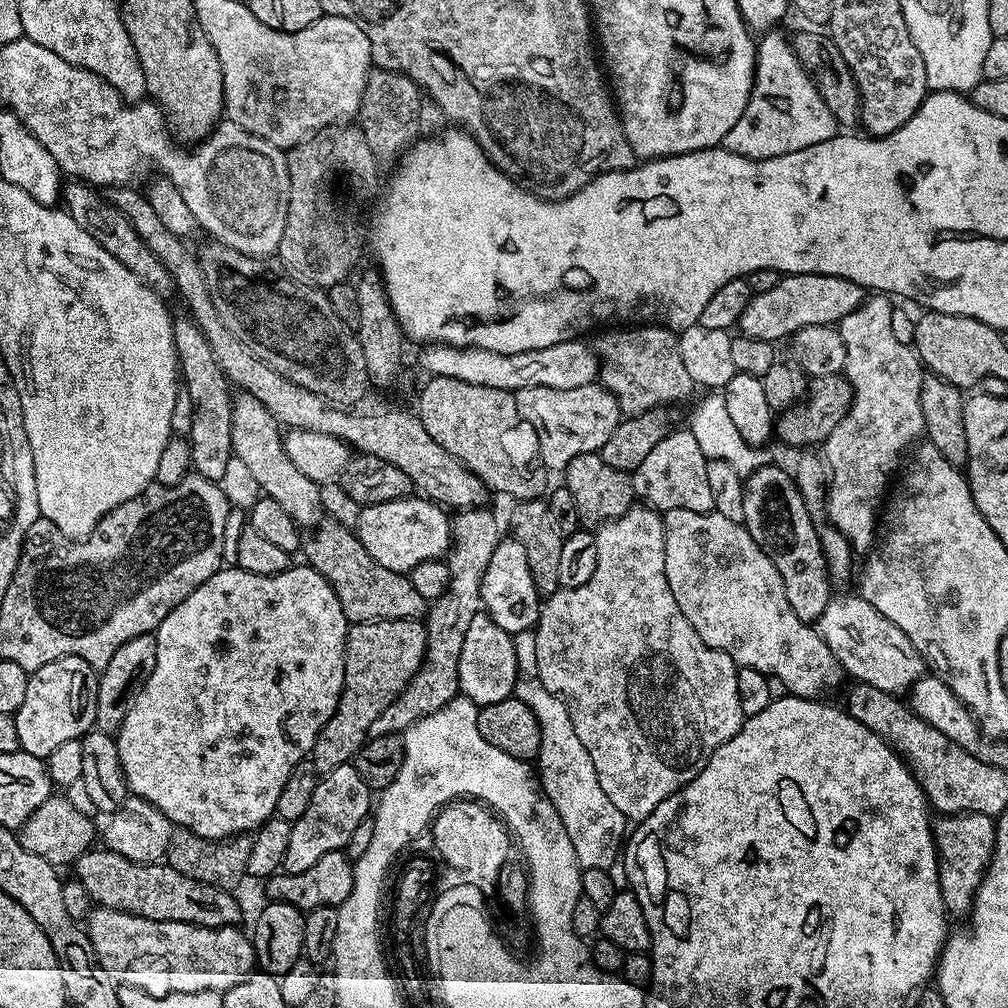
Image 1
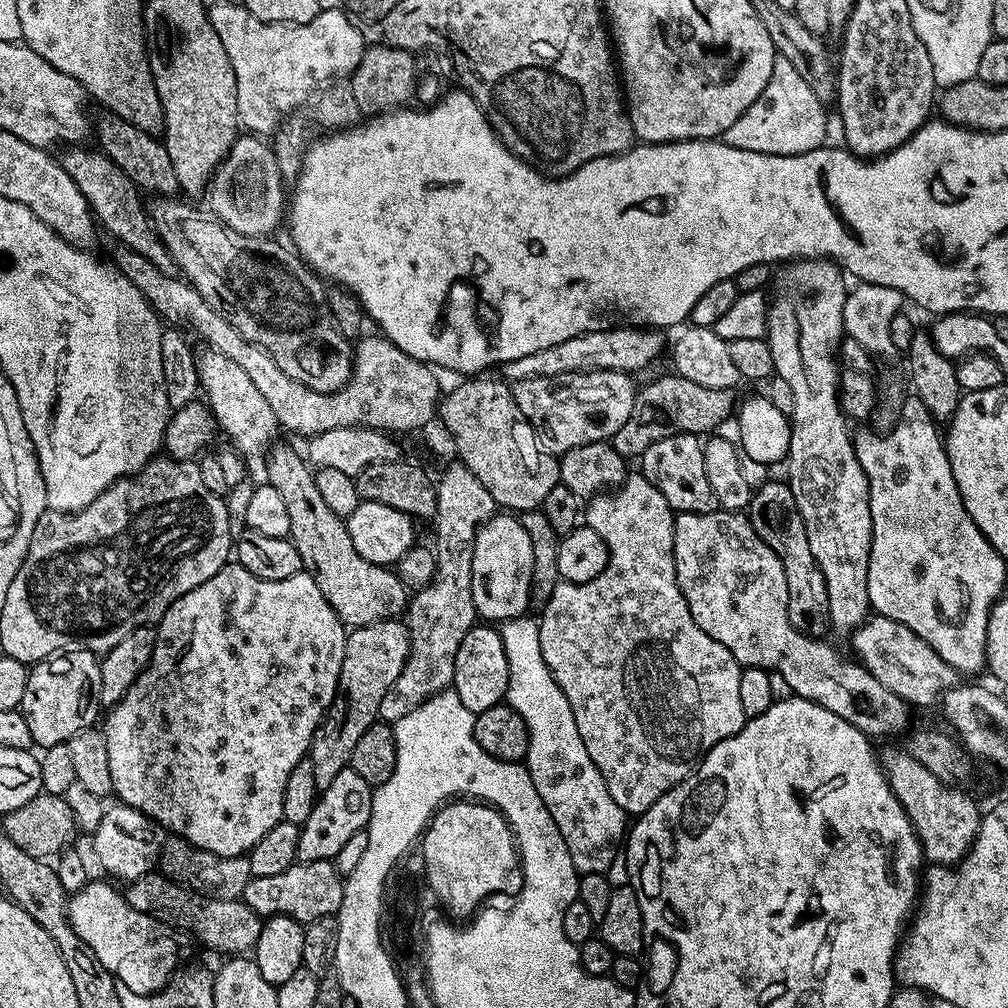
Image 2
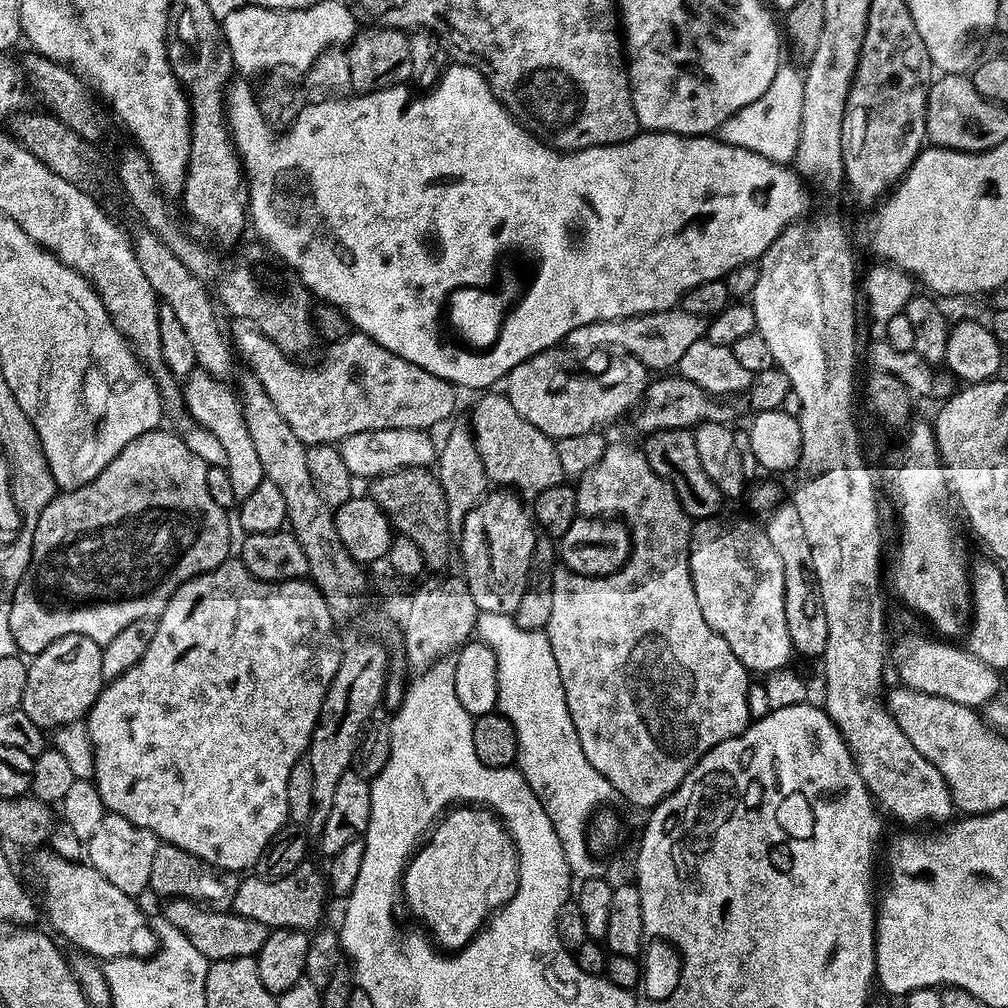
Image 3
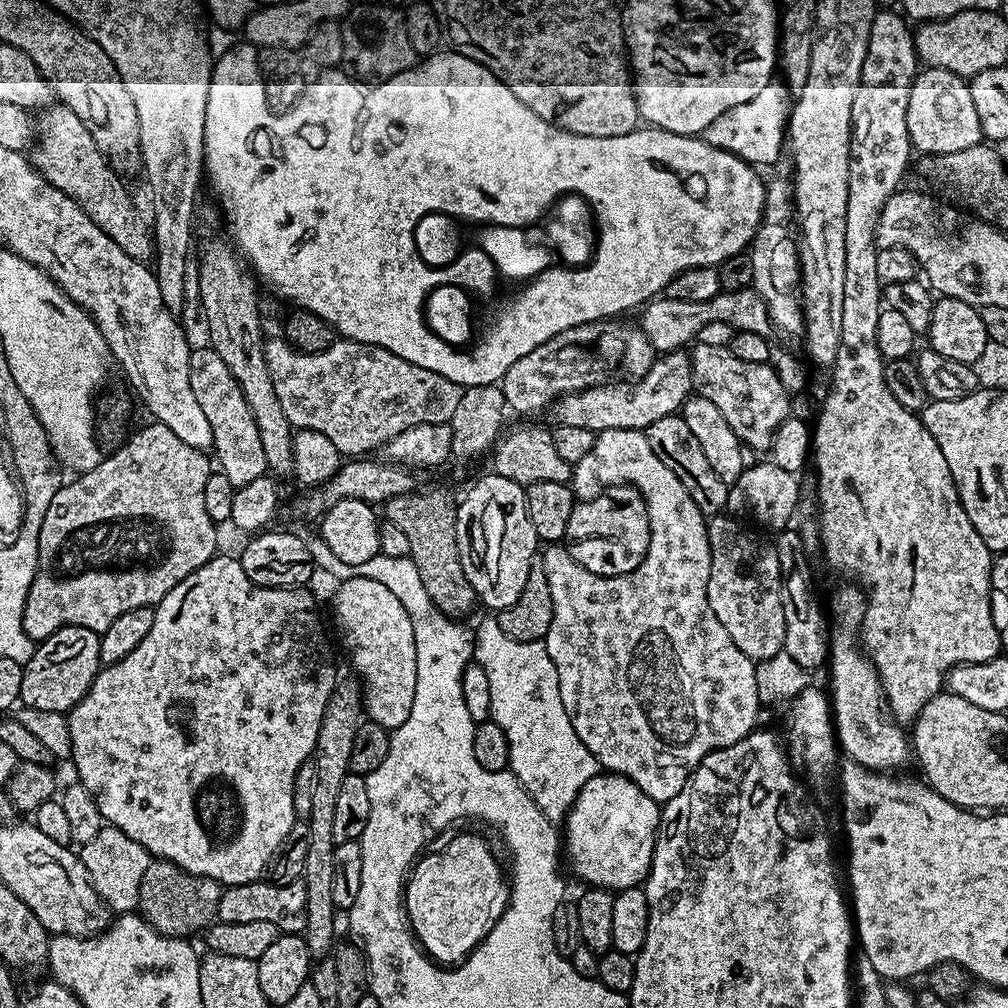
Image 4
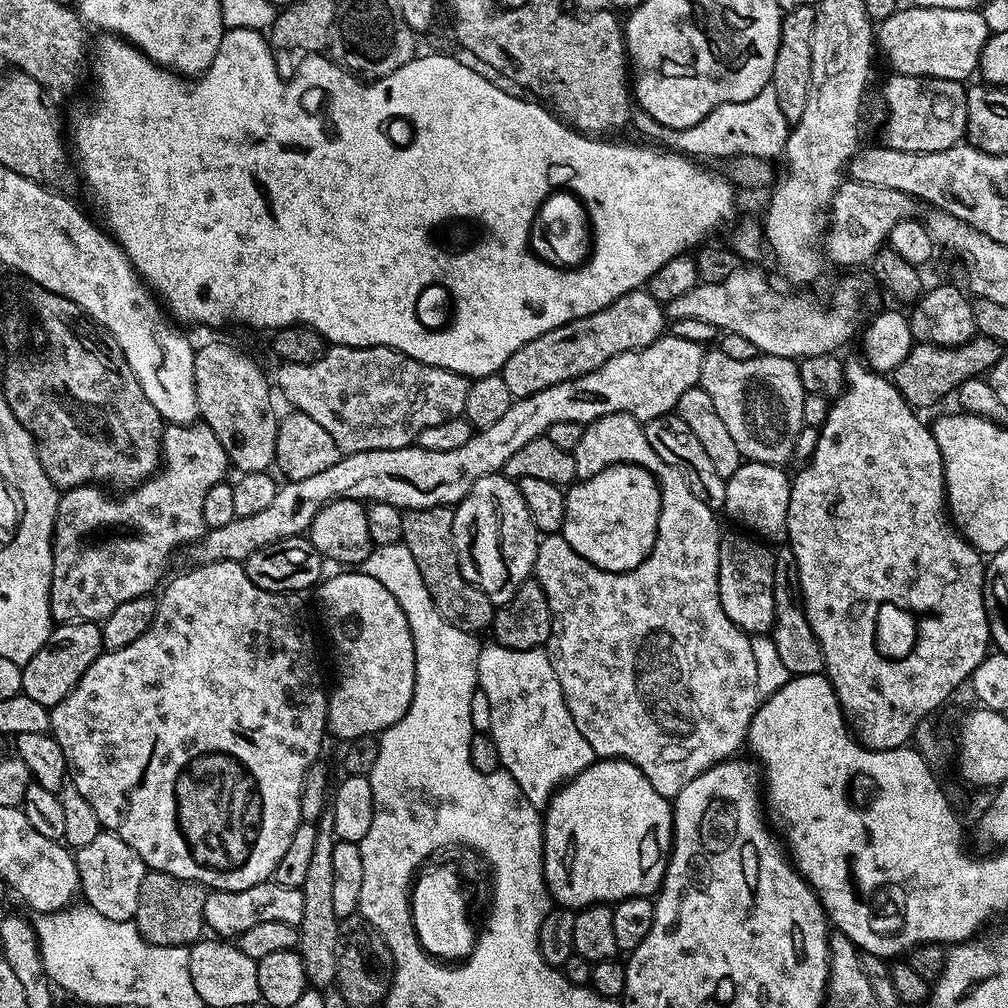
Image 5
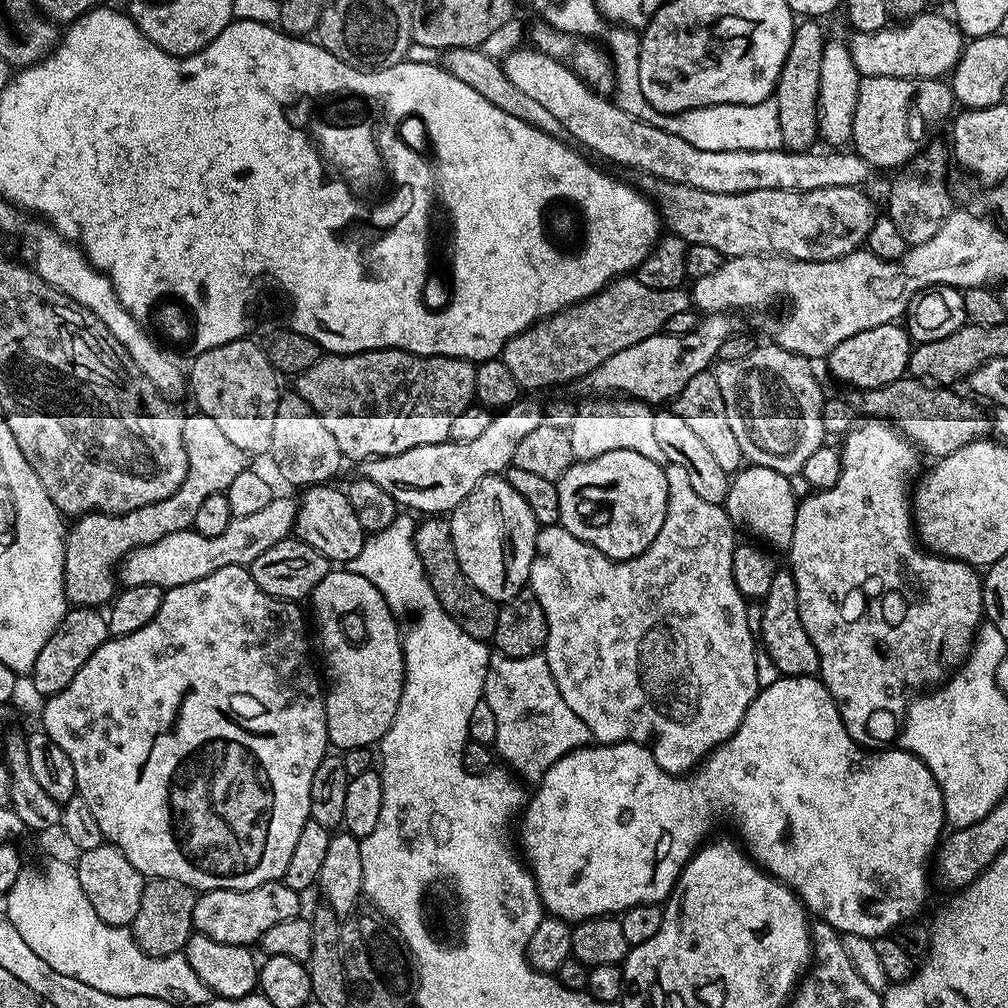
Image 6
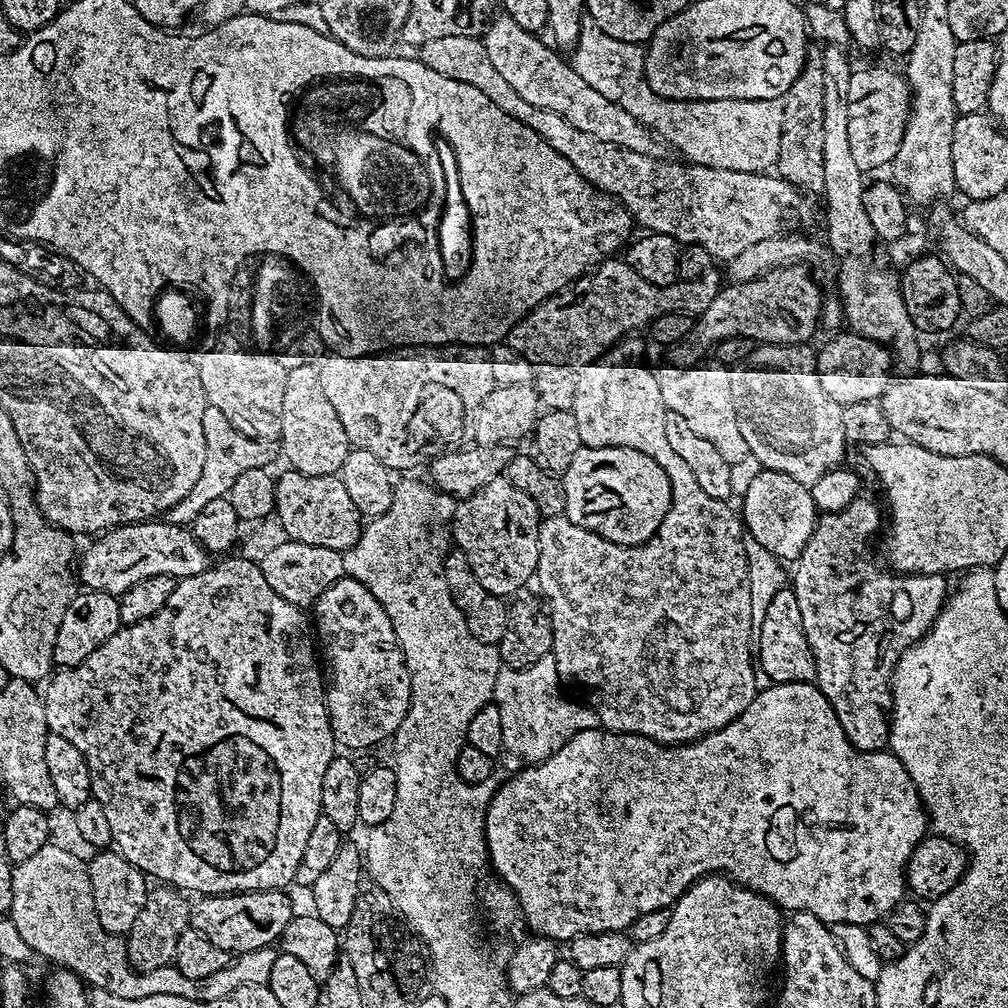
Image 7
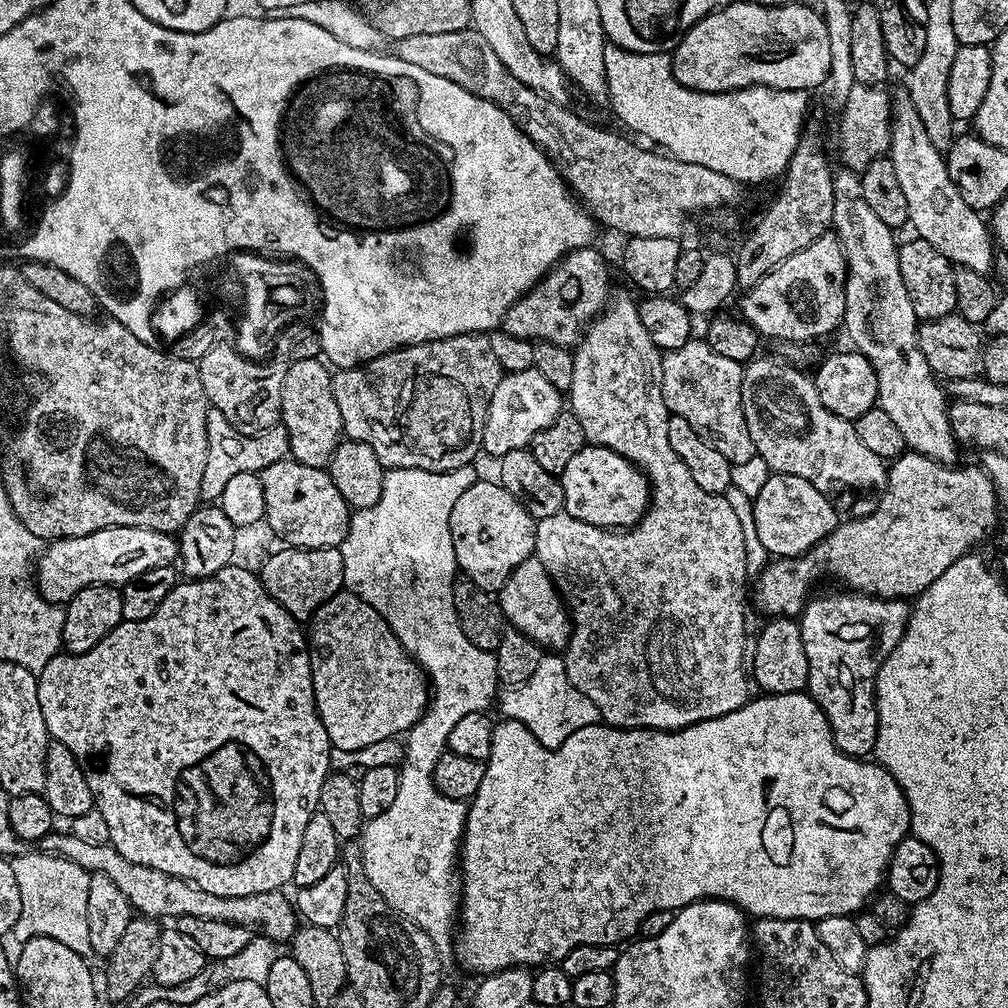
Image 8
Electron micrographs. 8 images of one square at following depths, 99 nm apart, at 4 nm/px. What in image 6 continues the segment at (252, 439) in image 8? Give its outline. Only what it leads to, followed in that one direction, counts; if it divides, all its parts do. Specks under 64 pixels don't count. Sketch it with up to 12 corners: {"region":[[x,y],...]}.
{"region":[[214,418],[182,428],[180,488],[126,514],[87,512],[65,538],[69,605],[107,605],[138,546],[189,531],[249,467]]}

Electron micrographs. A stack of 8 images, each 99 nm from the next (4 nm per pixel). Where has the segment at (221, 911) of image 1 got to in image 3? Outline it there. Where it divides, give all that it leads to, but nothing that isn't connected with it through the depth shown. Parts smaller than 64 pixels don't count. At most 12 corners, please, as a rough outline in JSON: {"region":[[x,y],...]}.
{"region":[[168,900],[162,915],[208,961],[256,957],[269,929]]}

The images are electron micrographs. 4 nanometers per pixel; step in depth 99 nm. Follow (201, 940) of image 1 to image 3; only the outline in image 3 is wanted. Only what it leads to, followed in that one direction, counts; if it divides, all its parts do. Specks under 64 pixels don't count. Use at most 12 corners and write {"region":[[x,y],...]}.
{"region":[[33,856],[51,931],[100,962],[147,958],[156,933],[91,864]]}

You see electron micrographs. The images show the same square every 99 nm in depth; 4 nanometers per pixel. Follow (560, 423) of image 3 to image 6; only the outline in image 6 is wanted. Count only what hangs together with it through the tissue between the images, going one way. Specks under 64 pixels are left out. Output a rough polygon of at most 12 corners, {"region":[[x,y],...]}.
{"region":[[625,274],[504,343],[521,389],[579,381],[689,311]]}

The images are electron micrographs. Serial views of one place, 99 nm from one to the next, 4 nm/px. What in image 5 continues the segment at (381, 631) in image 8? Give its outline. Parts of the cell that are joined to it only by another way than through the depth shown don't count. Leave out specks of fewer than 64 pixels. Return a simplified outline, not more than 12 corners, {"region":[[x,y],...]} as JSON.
{"region":[[363,570],[320,588],[328,727],[376,736],[414,698],[410,622]]}

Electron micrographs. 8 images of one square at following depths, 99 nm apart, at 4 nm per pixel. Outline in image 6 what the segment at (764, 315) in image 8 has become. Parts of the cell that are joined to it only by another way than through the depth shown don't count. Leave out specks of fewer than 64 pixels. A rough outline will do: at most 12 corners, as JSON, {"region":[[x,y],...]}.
{"region":[[727,312],[657,334],[583,377],[596,398],[671,402],[734,335]]}

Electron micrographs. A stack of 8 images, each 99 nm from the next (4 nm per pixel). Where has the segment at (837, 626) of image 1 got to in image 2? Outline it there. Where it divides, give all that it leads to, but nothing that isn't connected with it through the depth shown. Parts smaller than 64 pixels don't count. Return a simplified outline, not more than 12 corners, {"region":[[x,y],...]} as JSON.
{"region":[[869,615],[855,659],[924,708],[958,673],[914,630]]}

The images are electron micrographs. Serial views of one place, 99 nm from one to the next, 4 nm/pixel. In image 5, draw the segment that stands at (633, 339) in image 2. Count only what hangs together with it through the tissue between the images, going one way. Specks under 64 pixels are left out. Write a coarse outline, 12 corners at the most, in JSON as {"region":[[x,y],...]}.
{"region":[[756,266],[666,305],[742,334],[757,353],[835,353],[861,327],[848,276],[823,308],[779,292]]}

